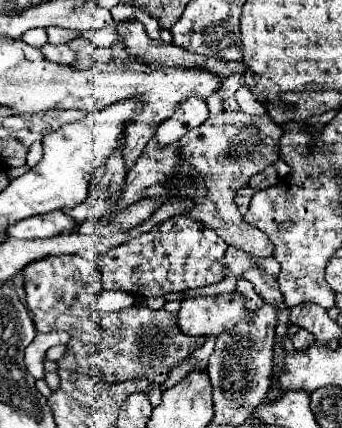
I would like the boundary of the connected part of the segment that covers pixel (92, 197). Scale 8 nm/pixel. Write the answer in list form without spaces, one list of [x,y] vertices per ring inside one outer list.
[[[123,139],[119,141],[117,151],[111,153],[111,159],[107,159],[107,163],[103,167],[99,167],[99,171],[95,171],[87,199],[73,209],[69,209],[69,207],[65,209],[65,213],[69,217],[73,217],[75,221],[97,219],[117,203],[119,191],[121,191],[121,185],[123,185],[123,179],[127,173],[123,167],[121,151],[119,151],[121,147],[123,147]]]

